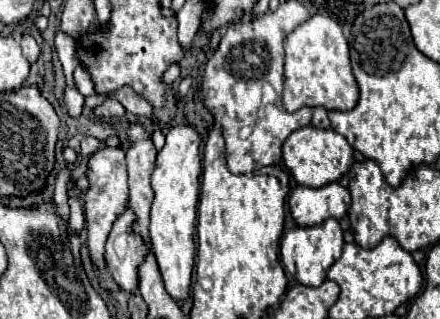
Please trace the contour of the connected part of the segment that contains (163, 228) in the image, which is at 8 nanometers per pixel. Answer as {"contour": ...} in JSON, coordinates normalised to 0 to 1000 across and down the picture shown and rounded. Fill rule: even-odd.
{"contour":[[[398,395],[380,414],[380,445],[357,483],[343,583],[352,627],[343,646],[343,784],[357,809],[375,909],[398,947],[416,947],[430,928],[434,859],[443,821],[443,696],[448,696],[448,627],[452,627],[452,552],[457,433],[434,395]]]}

